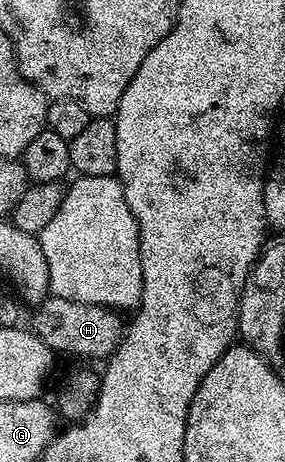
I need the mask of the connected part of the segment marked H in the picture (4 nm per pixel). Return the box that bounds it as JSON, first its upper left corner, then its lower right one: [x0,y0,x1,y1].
[30,295,125,359]

